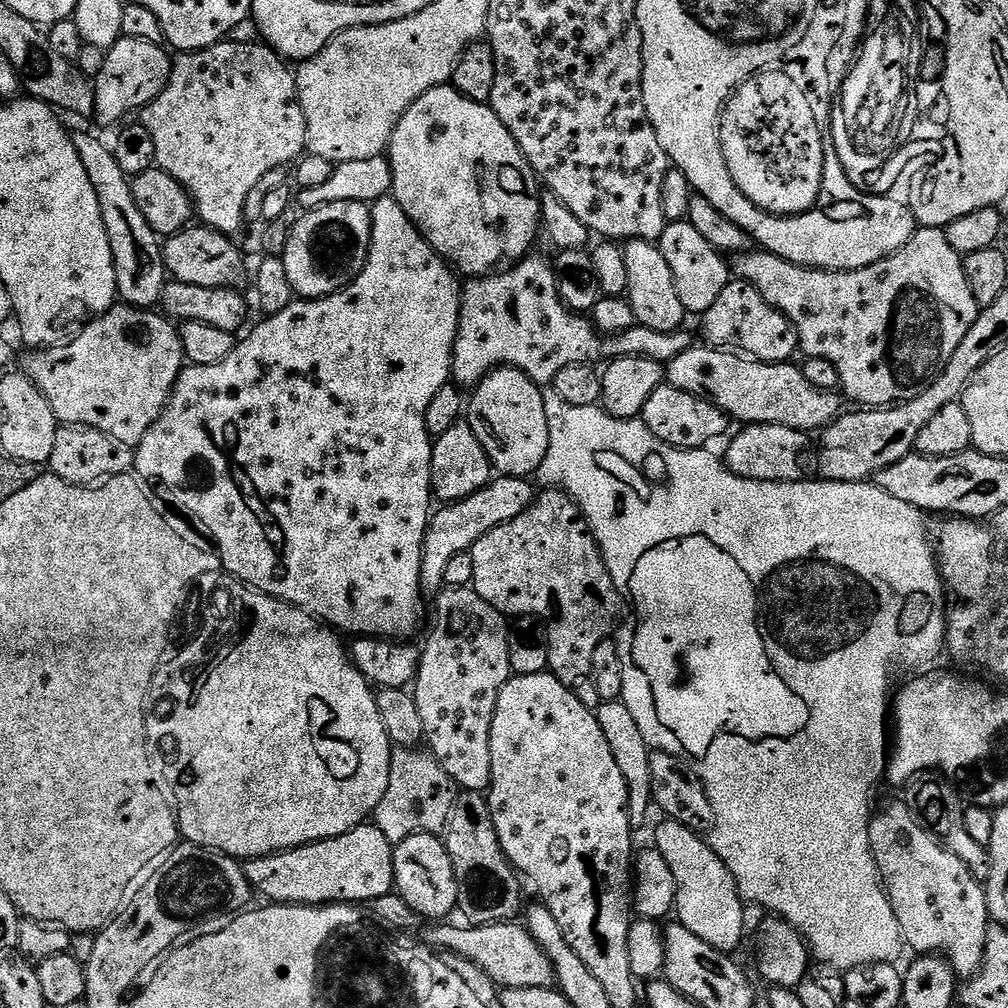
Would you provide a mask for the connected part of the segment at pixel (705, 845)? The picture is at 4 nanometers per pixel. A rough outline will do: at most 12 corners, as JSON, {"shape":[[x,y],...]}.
{"shape":[[664,818],[675,919],[714,950],[744,940],[745,901],[701,833]]}

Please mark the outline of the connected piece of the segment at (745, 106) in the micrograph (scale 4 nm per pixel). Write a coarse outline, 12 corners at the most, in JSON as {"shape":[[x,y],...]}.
{"shape":[[788,80],[740,92],[724,120],[738,190],[776,216],[820,197],[825,149]]}

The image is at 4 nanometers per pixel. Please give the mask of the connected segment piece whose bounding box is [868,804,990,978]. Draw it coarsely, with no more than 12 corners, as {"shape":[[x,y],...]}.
{"shape":[[904,804],[868,821],[916,954],[979,973],[984,884]]}

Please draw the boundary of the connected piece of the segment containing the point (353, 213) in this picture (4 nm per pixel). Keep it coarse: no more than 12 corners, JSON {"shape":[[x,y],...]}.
{"shape":[[323,204],[282,255],[297,297],[321,300],[366,266],[372,210]]}

